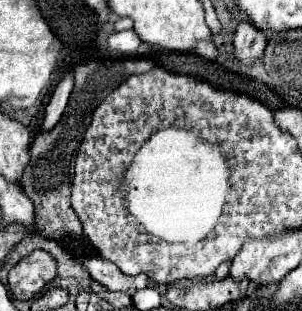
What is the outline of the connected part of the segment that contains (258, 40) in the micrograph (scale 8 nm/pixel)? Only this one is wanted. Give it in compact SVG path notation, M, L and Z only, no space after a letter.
M240 21L234 33L234 55L248 65L254 59L262 57L264 47L266 47L266 35L248 21Z

